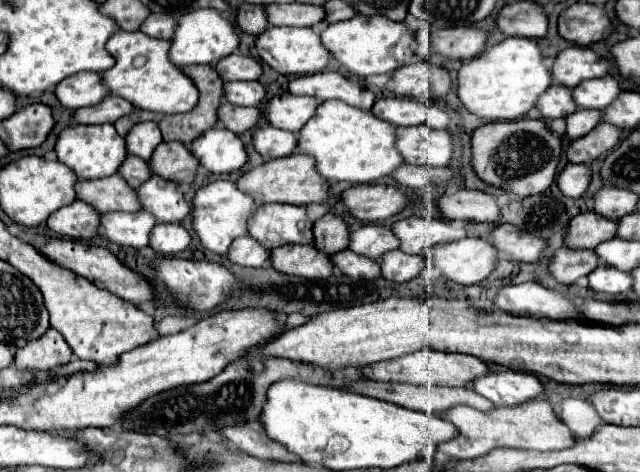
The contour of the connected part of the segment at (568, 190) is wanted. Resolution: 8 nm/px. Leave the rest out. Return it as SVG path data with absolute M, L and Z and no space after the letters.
M567 164L557 178L557 186L565 196L581 198L591 184L591 168L585 164Z

